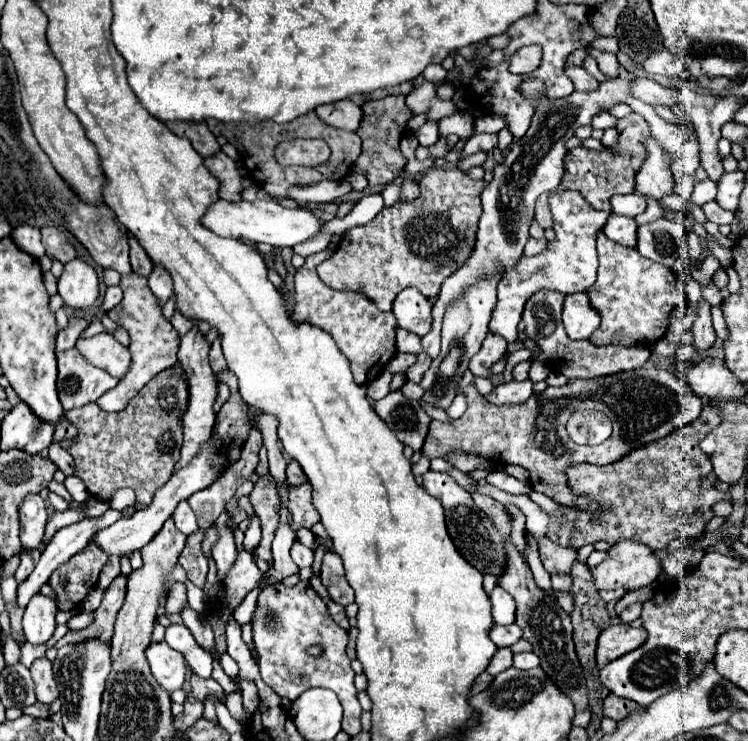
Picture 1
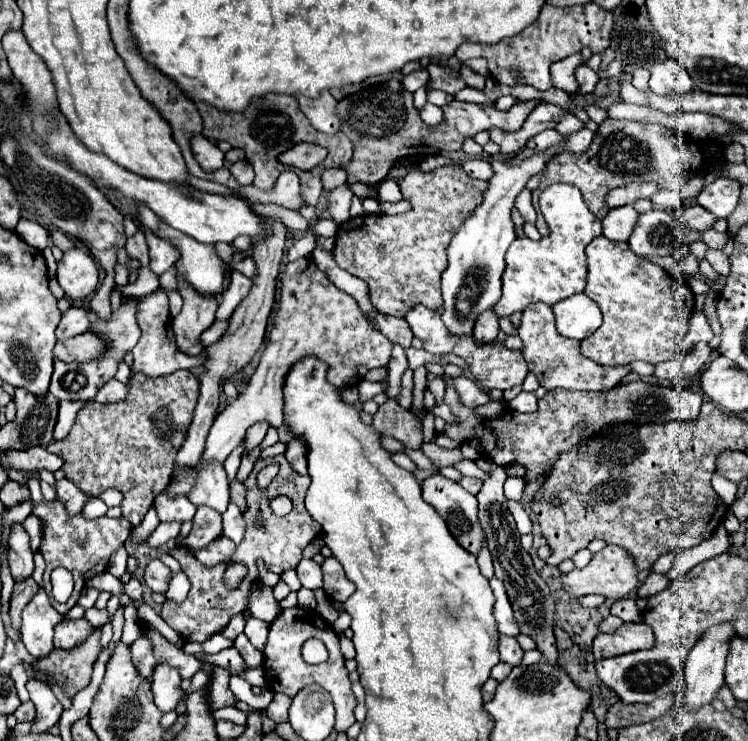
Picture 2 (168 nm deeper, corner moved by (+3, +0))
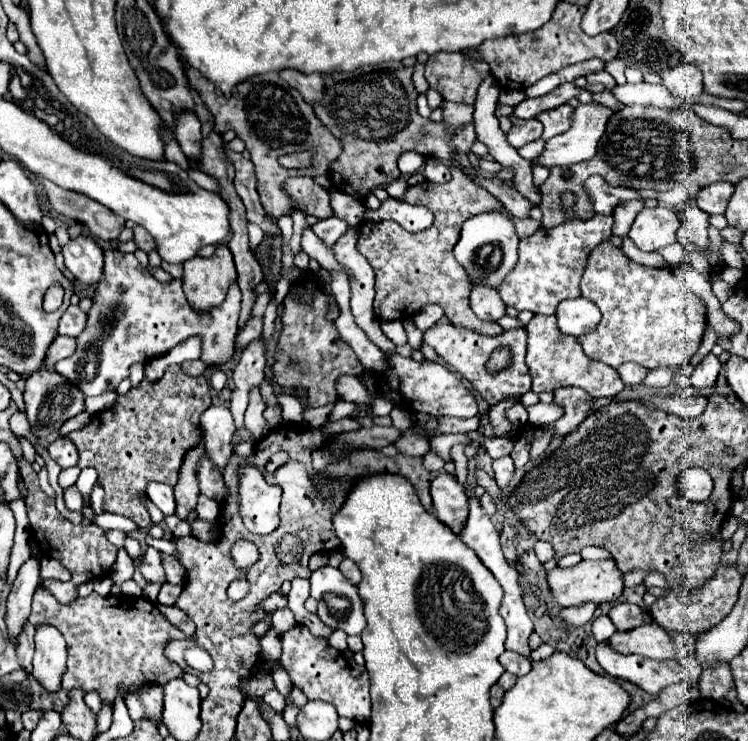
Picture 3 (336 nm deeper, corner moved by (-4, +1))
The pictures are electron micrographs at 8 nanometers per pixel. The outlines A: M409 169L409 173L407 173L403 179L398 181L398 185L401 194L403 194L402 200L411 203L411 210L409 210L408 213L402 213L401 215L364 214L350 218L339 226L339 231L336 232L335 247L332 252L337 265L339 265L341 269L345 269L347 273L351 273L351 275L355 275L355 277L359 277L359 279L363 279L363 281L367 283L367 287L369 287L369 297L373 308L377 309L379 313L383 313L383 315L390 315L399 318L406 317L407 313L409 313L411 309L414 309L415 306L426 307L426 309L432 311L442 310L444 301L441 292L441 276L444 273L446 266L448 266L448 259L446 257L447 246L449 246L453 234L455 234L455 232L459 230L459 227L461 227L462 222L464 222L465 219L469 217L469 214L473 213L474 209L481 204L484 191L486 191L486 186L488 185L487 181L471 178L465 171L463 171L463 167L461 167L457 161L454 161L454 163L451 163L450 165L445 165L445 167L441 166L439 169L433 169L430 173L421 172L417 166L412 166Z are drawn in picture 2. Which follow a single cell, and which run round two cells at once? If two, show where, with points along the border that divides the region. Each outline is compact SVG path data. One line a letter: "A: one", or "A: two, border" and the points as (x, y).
A: one

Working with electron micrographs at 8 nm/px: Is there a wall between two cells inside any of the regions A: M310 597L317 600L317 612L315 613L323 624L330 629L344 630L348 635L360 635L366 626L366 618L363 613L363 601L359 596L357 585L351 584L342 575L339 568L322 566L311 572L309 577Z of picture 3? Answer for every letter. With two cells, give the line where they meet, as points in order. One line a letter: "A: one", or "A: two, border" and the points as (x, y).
A: one

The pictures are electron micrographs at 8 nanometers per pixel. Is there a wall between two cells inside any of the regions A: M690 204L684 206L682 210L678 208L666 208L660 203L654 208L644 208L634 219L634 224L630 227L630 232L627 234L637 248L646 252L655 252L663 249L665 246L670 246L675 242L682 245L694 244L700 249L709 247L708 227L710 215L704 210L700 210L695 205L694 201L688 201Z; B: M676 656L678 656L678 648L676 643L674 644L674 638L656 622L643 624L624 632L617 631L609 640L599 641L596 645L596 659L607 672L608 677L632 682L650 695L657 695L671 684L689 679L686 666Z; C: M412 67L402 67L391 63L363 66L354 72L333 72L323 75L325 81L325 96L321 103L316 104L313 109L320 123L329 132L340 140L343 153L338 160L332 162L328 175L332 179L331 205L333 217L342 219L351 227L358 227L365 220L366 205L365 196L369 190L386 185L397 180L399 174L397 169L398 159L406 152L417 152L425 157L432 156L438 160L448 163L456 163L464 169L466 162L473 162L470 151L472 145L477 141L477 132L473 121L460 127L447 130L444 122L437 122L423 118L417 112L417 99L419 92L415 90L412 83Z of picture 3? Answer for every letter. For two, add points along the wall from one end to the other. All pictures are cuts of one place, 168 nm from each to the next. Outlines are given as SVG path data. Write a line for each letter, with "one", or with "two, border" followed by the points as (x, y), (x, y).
A: two, border (677, 210), (676, 214), (679, 217), (679, 227), (676, 230), (677, 241)
B: two, border (607, 641), (608, 645), (620, 653), (636, 653), (654, 659), (675, 658)
C: two, border (332, 189), (337, 189), (364, 201)

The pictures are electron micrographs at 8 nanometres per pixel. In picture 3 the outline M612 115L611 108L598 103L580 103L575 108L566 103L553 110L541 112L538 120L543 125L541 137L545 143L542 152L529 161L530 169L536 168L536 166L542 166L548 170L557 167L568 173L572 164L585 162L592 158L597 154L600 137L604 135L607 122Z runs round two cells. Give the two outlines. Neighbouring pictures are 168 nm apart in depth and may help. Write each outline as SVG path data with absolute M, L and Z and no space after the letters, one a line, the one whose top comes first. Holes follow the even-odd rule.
M568 103L562 106L557 106L553 110L548 110L546 112L541 112L538 115L538 120L543 125L542 139L544 141L551 138L551 136L556 136L567 132L572 126L572 106Z
M578 104L573 109L571 128L567 132L551 136L551 138L546 140L542 152L529 161L530 169L536 168L536 166L542 166L548 170L557 167L568 173L572 164L585 162L585 160L592 158L597 154L600 137L604 135L607 122L609 122L609 118L612 115L613 111L611 108L602 104Z

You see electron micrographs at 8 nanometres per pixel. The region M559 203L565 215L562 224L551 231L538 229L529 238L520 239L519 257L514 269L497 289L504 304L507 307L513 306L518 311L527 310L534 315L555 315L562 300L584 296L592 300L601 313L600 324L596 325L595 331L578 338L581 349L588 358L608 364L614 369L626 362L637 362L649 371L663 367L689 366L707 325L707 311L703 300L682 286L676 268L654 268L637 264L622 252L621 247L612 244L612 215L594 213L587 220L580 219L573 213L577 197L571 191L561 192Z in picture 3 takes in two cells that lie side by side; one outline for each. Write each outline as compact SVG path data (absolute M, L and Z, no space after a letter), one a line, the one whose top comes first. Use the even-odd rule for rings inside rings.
M564 191L559 194L561 210L565 215L562 224L551 231L538 229L532 236L520 239L518 260L512 272L502 281L497 289L506 306L513 306L518 311L527 310L534 315L555 315L562 300L578 298L580 281L586 269L590 252L603 240L611 239L614 220L612 215L594 213L587 220L575 216L573 207L577 204L574 192Z
M611 239L603 240L603 242L600 242L600 244L598 244L598 246L593 248L592 252L590 252L586 269L582 276L582 280L580 281L580 293L581 296L588 298L588 300L592 300L592 302L596 304L596 307L600 309L601 313L600 324L596 325L595 331L578 338L584 354L594 361L600 361L603 364L608 364L608 366L612 366L614 369L618 369L619 366L625 364L626 362L637 362L637 364L644 366L644 368L649 371L663 367L678 367L682 365L689 366L690 359L694 357L694 354L696 354L701 344L707 325L706 305L704 305L703 300L701 300L700 297L695 296L695 294L689 289L682 286L682 282L678 280L676 268L654 268L644 266L643 264L637 264L636 262L633 262L633 260L630 260L630 258L622 252L621 247L612 244Z

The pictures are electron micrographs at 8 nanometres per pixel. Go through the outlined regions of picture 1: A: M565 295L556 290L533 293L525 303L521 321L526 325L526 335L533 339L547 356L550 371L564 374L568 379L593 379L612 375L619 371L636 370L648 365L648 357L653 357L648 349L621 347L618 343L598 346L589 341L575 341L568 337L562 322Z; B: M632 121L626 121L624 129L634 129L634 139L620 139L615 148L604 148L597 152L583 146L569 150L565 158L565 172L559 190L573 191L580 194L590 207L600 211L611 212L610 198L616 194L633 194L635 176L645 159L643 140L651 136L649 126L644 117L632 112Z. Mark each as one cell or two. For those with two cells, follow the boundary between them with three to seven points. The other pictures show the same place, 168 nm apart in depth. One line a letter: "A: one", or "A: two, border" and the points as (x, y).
A: one
B: one

